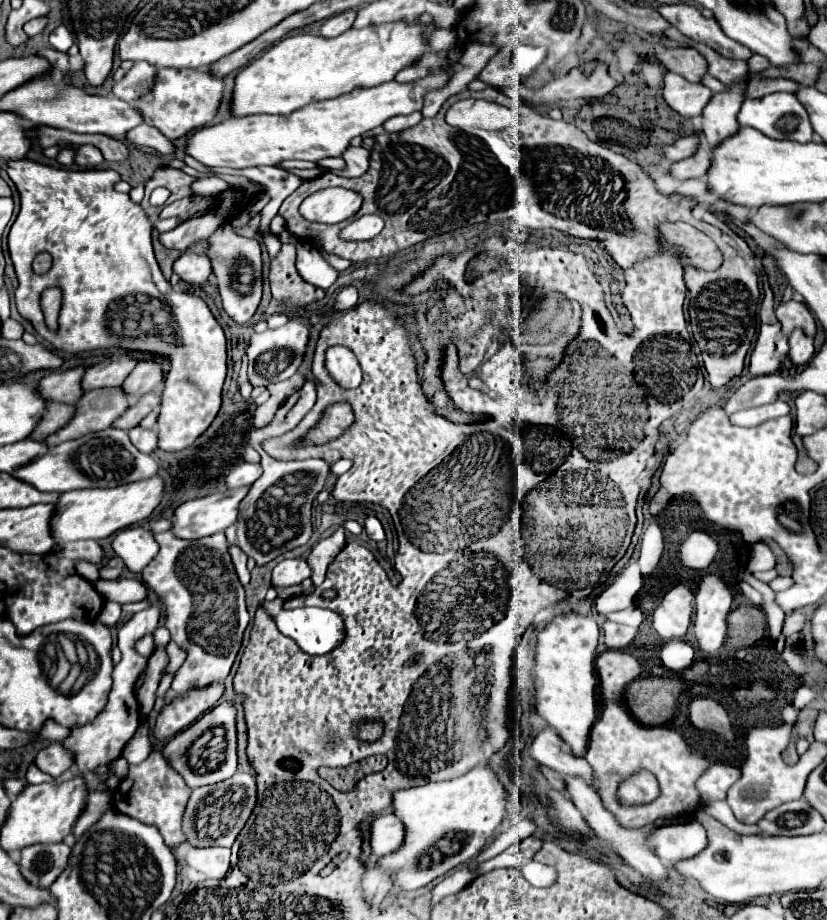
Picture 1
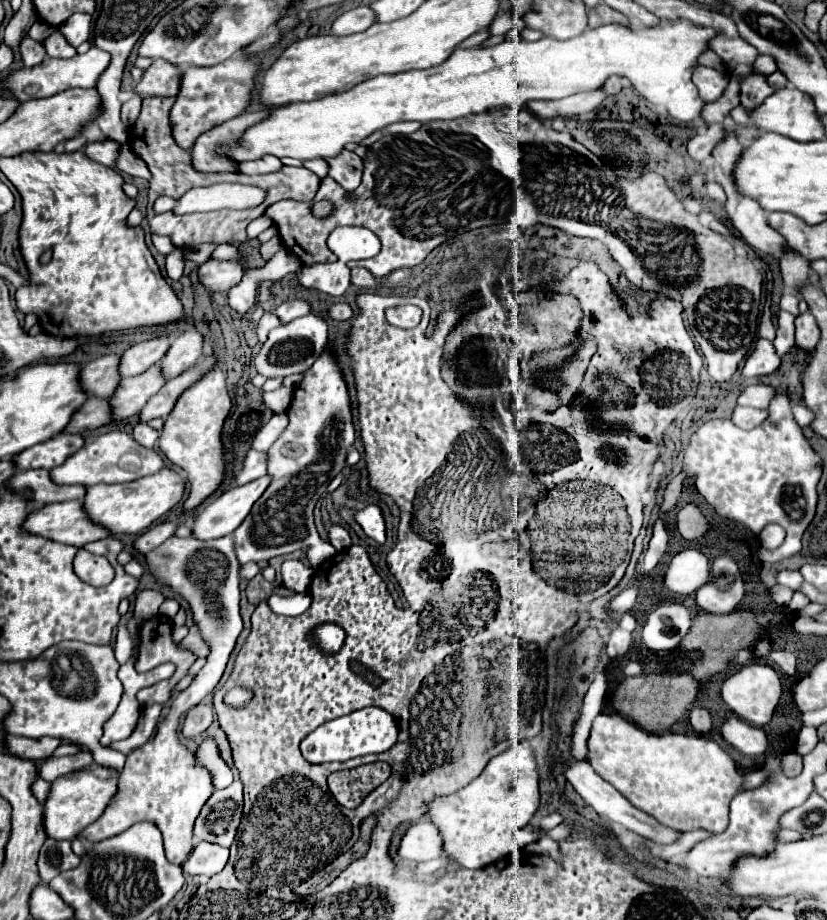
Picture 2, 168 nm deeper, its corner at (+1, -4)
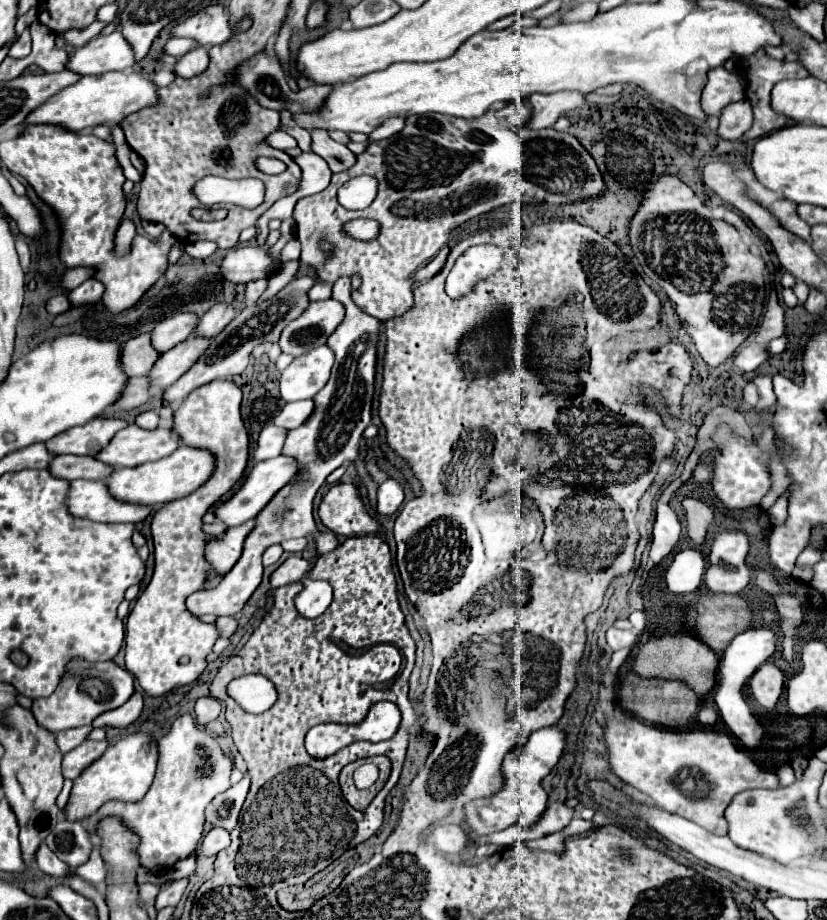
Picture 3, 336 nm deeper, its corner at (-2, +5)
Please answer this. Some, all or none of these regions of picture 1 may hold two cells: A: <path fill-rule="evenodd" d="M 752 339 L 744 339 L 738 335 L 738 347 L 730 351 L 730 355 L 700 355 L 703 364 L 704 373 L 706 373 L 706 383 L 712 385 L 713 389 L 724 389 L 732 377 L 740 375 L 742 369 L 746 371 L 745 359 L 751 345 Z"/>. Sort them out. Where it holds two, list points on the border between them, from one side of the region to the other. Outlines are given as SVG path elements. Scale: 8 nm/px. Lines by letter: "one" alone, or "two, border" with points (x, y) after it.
A: one

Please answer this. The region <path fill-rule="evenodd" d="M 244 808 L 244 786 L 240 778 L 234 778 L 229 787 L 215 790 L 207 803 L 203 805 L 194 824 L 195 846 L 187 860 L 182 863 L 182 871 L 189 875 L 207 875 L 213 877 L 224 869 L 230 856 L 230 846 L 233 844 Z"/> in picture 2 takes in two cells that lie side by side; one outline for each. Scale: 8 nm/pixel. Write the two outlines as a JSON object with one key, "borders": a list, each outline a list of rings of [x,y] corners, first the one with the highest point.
{"borders":[[[[234,778],[229,787],[215,790],[203,805],[194,824],[194,842],[206,841],[230,848],[244,808],[244,786]]],[[[206,841],[195,843],[193,851],[182,863],[182,871],[189,875],[213,877],[224,869],[230,856],[230,848]]]]}

